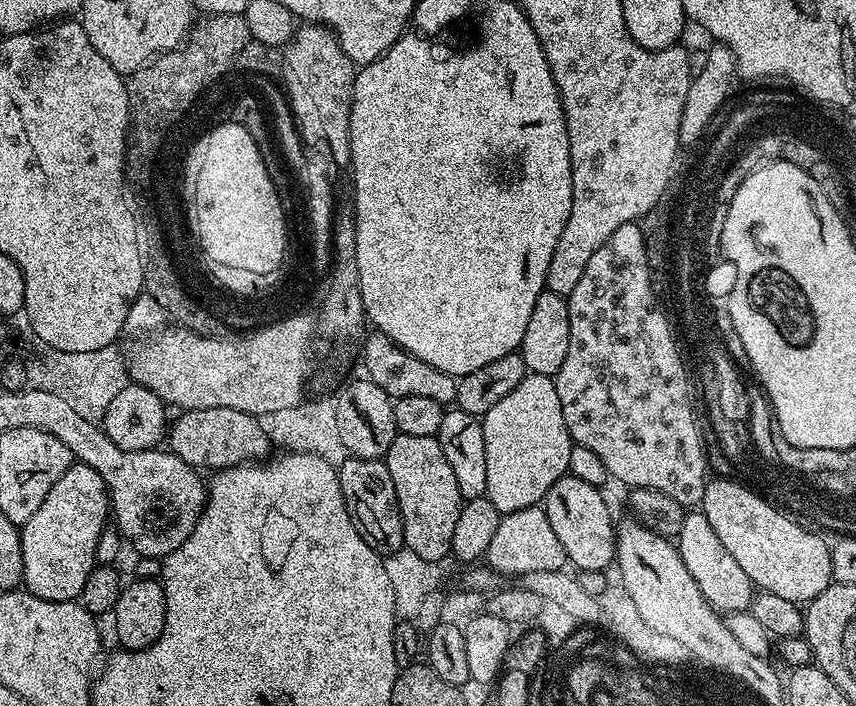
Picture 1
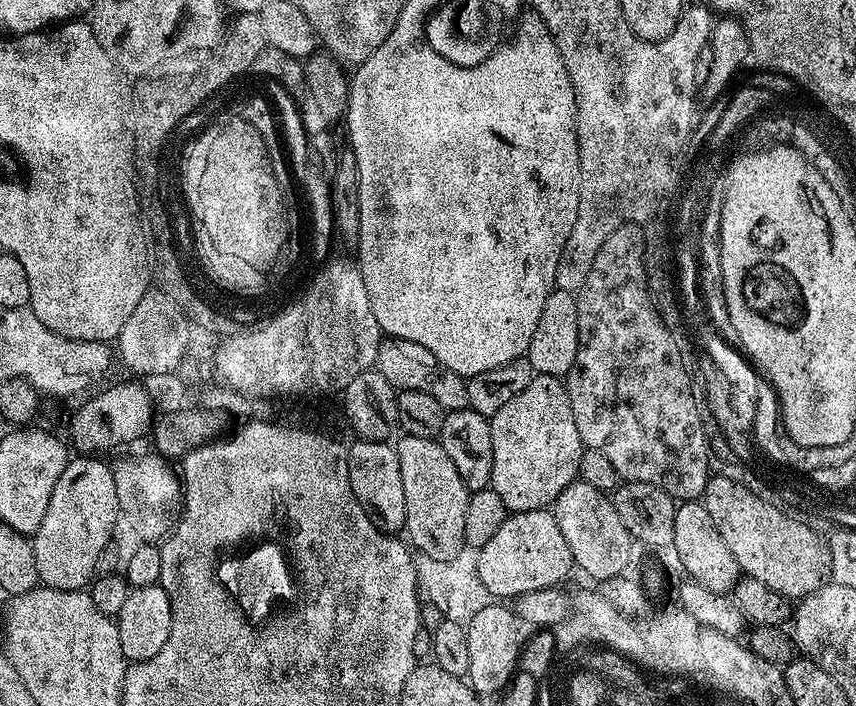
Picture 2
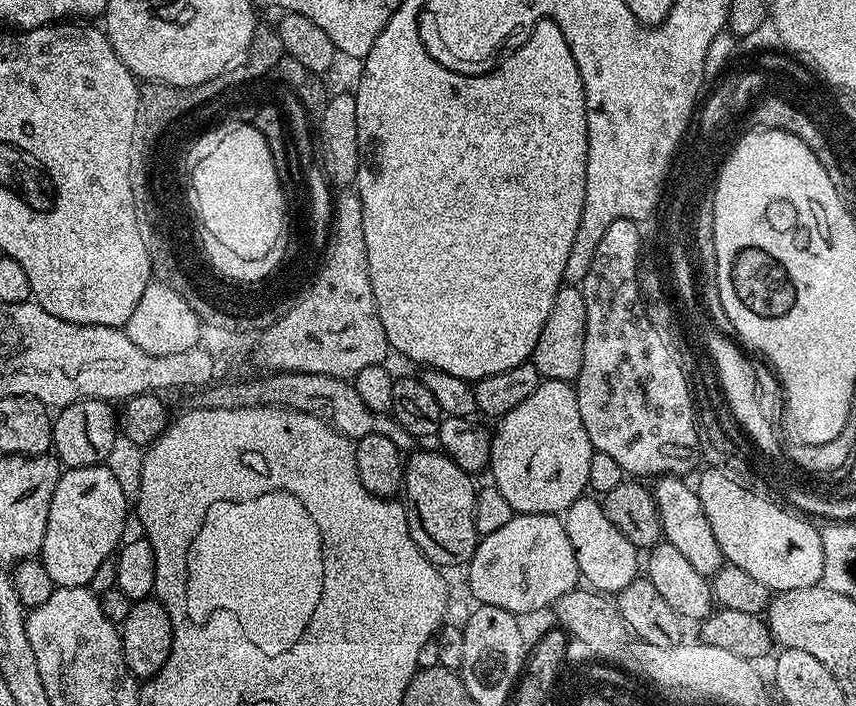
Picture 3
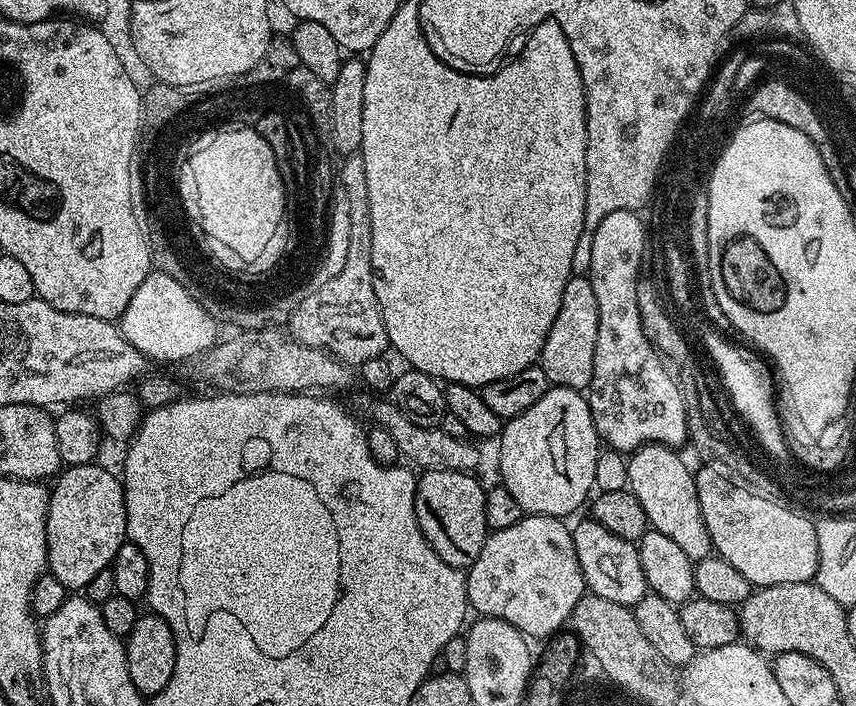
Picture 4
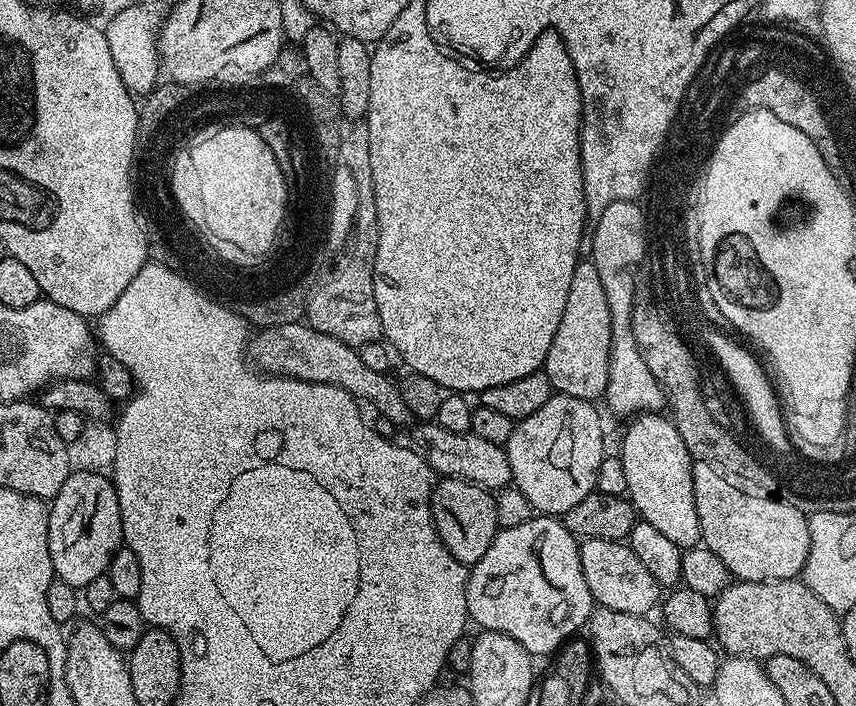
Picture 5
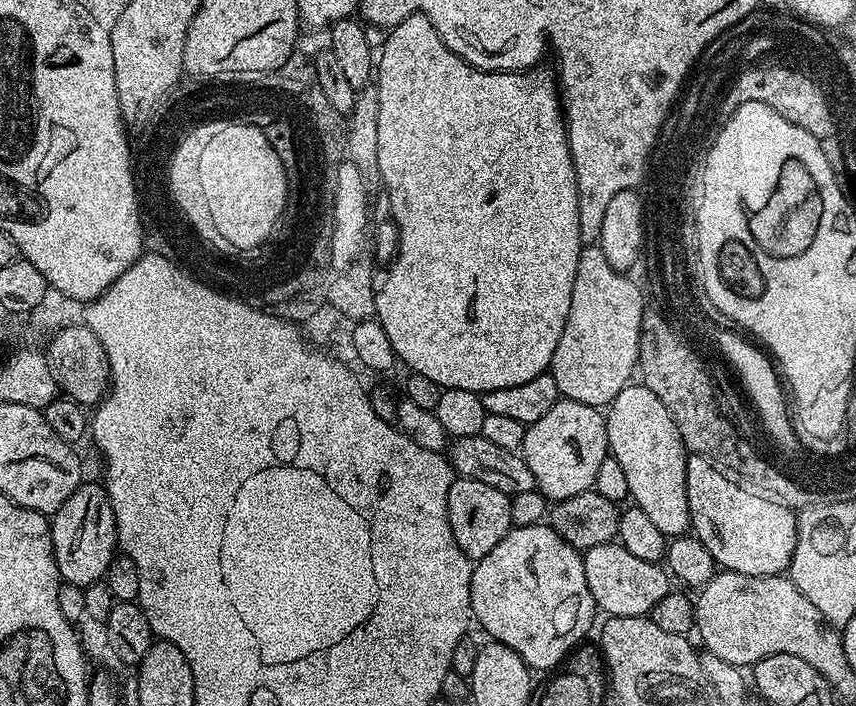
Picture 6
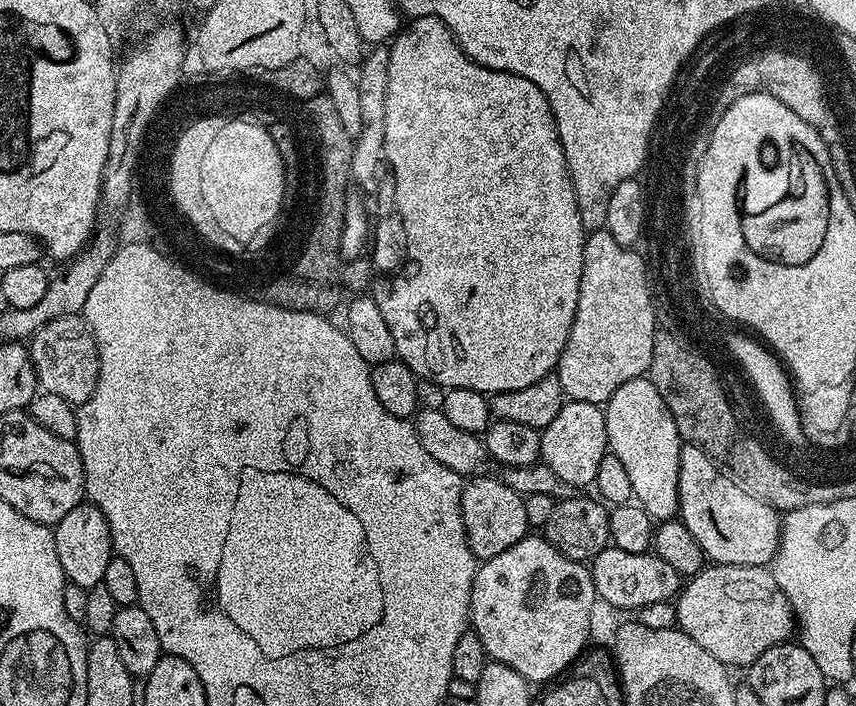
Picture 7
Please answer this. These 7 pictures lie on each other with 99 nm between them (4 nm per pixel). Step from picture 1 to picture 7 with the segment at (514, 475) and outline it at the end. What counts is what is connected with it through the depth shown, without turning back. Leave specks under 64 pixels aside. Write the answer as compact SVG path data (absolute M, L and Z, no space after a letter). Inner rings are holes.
M568 400L558 410L558 418L540 433L540 460L576 490L583 489L583 484L595 485L598 465L608 451L604 408L599 404Z

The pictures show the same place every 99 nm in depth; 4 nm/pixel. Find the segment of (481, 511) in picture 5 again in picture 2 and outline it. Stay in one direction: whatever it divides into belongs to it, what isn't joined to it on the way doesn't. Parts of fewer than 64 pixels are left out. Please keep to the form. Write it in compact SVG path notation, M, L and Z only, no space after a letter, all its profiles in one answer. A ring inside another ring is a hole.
M401 435L394 447L398 454L398 470L402 470L402 491L406 494L406 518L404 528L407 539L417 552L424 552L434 559L454 559L466 546L464 541L466 506L469 498L468 487L462 482L454 462L450 462L446 450L442 450L439 439L414 438Z

